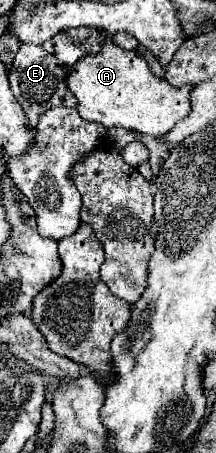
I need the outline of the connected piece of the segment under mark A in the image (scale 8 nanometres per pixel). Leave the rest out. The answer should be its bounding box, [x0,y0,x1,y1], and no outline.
[66,40,194,138]

